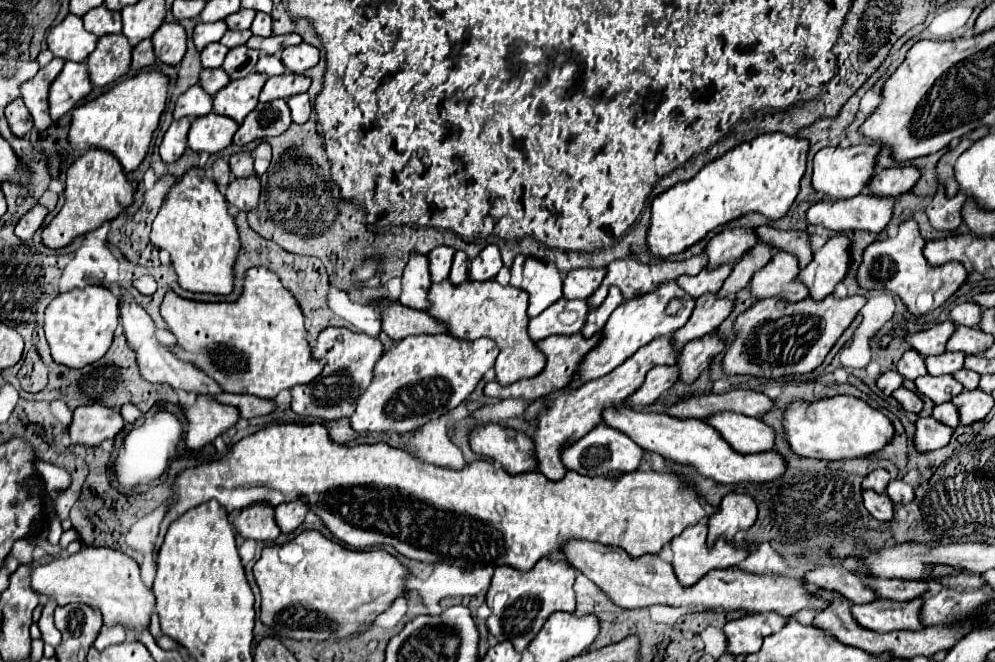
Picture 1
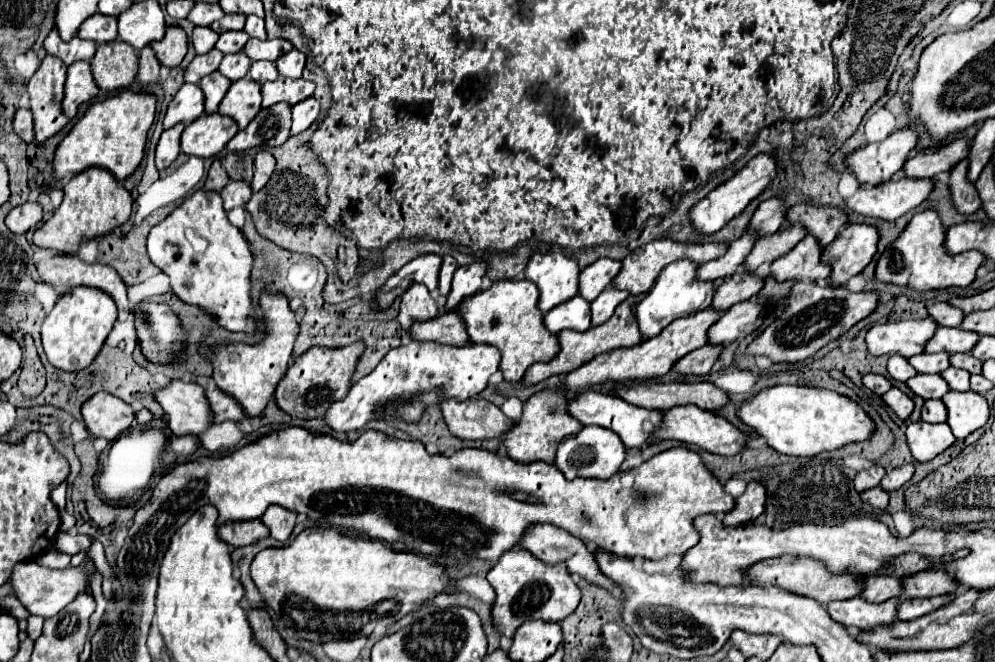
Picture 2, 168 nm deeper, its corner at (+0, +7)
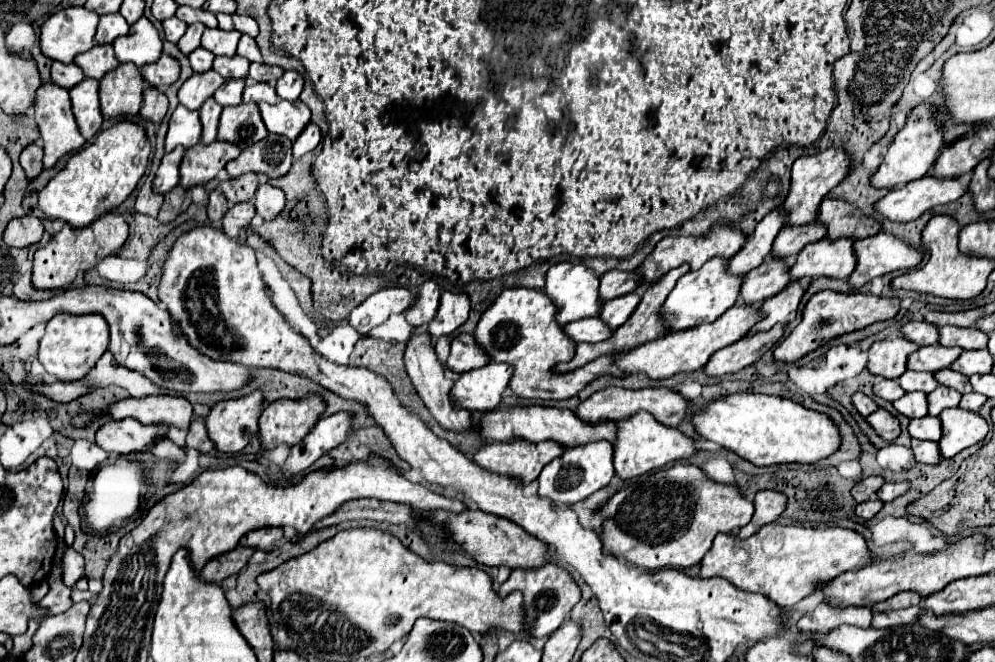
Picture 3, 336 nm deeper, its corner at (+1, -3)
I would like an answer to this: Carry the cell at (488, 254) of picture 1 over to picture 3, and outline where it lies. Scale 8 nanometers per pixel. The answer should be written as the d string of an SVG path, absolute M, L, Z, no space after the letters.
M445 291L441 295L435 319L427 325L427 333L431 337L451 335L457 327L461 327L467 321L469 309L471 309L469 307L469 297L465 293Z

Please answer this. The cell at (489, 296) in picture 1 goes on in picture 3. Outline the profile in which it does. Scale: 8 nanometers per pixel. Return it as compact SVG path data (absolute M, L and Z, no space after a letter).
M505 289L497 297L497 301L483 313L479 327L475 329L475 339L493 361L509 363L515 367L509 387L517 397L561 401L575 397L581 389L585 389L601 375L625 377L625 373L619 373L615 359L613 363L589 363L583 369L571 373L557 373L557 363L573 359L575 341L571 341L563 333L563 327L555 321L555 303L547 297L547 293L537 289Z

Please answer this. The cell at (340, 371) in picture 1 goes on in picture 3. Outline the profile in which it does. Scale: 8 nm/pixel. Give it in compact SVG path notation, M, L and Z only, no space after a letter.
M309 395L303 401L281 399L267 405L259 417L259 441L263 451L271 451L281 443L289 447L297 445L313 429L323 409L325 403L317 395Z

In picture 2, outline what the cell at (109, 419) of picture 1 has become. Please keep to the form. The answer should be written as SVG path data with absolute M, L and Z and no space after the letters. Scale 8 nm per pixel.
M100 391L100 395L92 395L92 399L84 403L82 417L90 435L114 441L132 425L134 409L122 399Z

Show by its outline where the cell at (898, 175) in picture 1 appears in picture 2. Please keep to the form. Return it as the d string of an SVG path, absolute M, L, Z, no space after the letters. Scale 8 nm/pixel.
M956 139L956 141L950 141L946 145L938 145L938 147L930 147L930 149L918 151L914 157L910 157L904 163L902 173L908 179L910 177L912 179L934 177L936 173L950 171L966 155L968 155L968 141Z

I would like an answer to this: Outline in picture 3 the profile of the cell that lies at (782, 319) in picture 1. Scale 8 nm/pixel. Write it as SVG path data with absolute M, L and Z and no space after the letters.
M819 291L815 293L809 303L805 305L801 323L775 347L775 361L793 363L801 359L805 353L817 349L825 341L863 329L877 321L893 319L899 313L899 299L897 297L877 297L871 293L837 293L837 291Z

